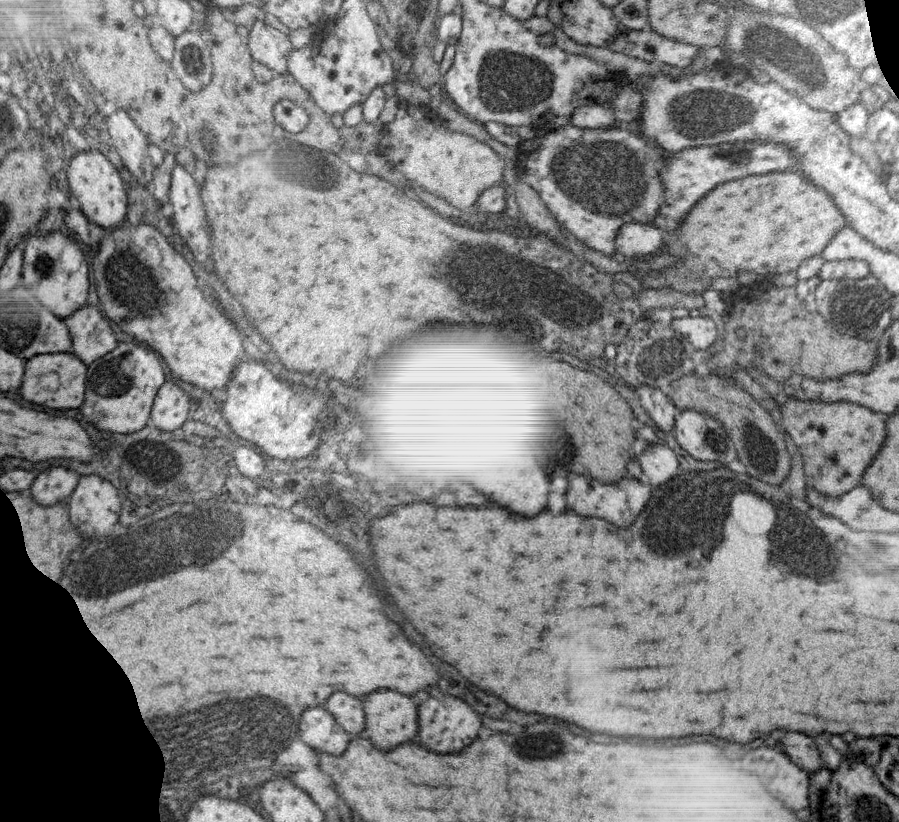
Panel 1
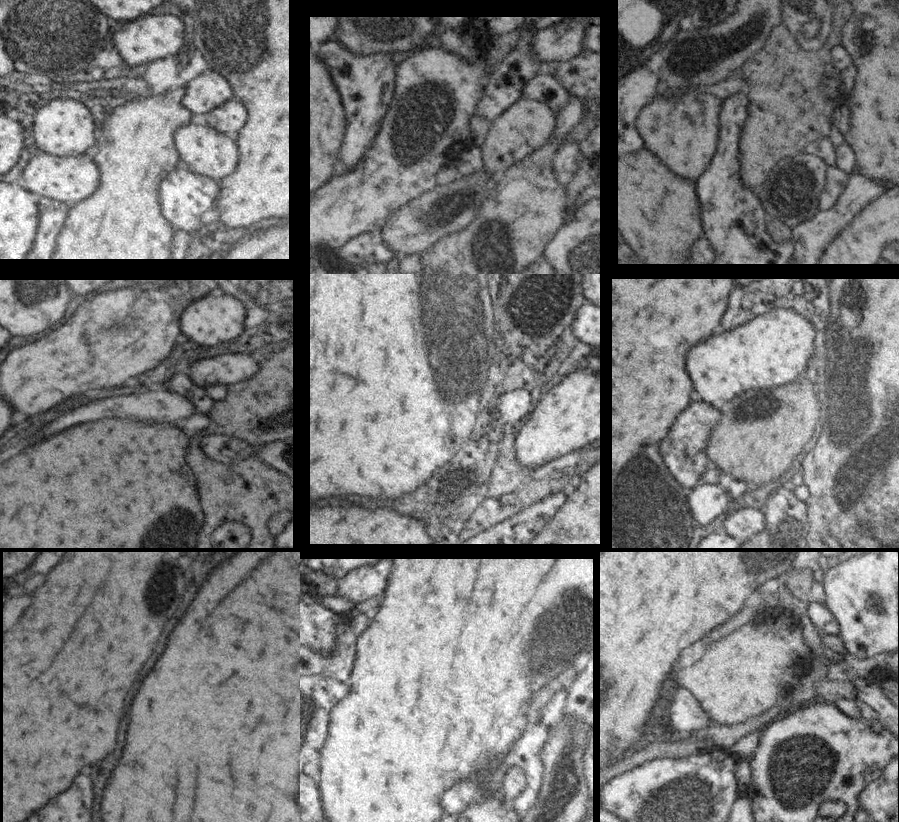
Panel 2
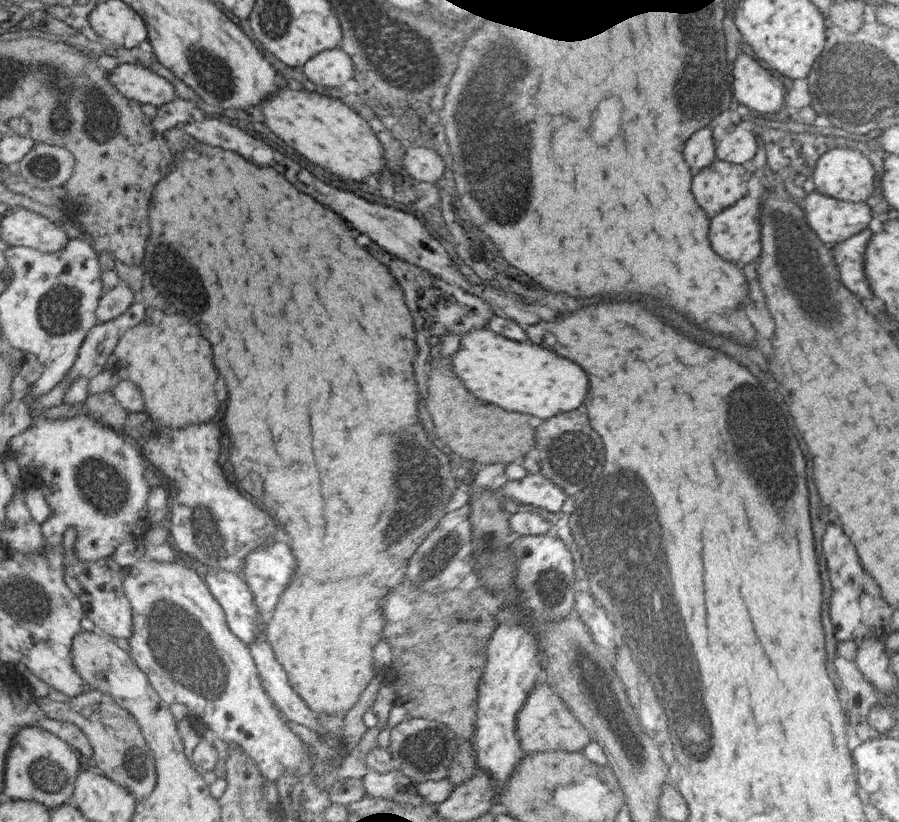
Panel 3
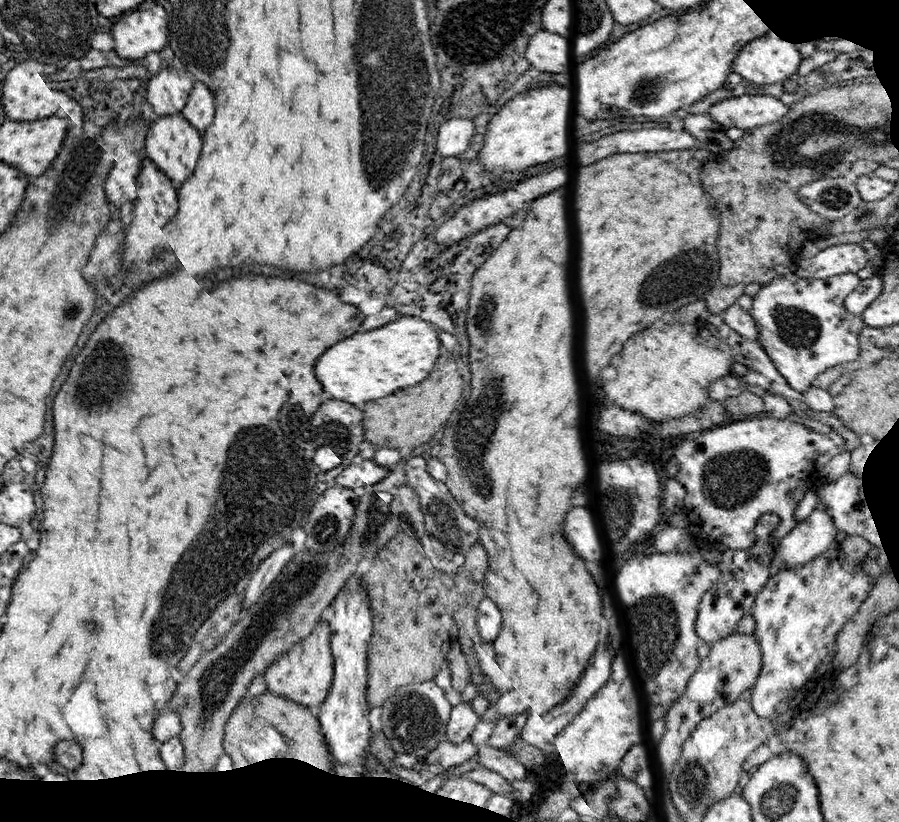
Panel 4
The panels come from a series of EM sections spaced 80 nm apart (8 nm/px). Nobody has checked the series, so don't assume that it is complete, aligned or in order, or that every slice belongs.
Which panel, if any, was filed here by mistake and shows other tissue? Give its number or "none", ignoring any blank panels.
none

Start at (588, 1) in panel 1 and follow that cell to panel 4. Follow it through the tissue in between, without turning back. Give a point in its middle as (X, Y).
(816, 534)

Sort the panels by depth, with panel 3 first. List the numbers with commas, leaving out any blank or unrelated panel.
3, 4, 2, 1

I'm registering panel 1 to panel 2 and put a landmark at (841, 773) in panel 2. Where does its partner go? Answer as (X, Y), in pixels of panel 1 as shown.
(502, 45)

